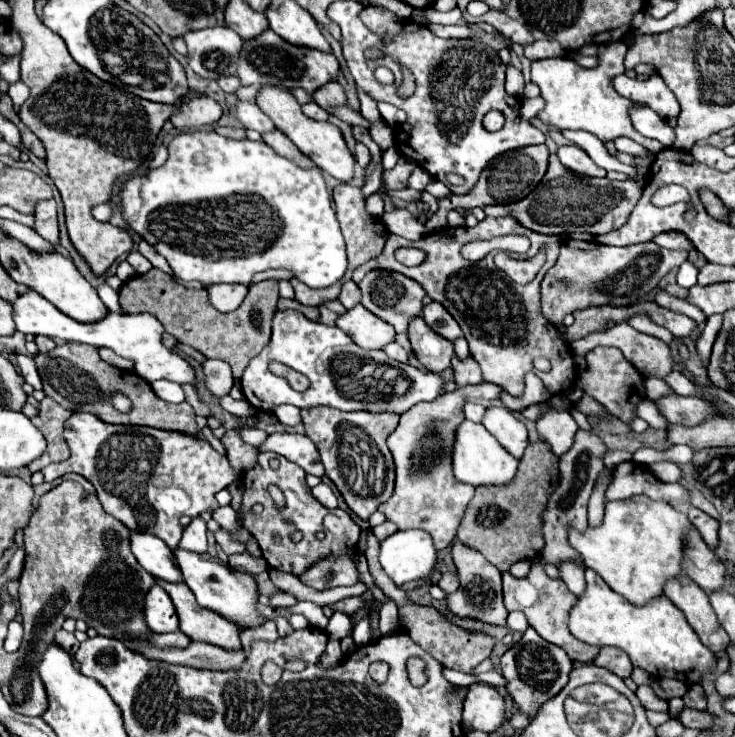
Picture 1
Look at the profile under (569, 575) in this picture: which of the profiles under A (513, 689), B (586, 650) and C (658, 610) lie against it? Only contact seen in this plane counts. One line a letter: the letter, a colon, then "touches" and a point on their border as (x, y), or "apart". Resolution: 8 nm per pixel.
A: apart
B: touches (568, 587)
C: touches (585, 583)

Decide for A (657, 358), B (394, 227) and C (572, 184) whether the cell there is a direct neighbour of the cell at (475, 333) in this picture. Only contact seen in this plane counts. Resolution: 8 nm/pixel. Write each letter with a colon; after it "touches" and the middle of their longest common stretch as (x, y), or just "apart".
A: touches (571, 348)
B: touches (408, 239)
C: touches (525, 226)

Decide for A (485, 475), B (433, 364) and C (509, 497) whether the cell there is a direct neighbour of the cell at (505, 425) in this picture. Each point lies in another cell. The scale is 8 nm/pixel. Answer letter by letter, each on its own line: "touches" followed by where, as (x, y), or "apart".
A: touches (499, 442)
B: apart
C: touches (523, 452)

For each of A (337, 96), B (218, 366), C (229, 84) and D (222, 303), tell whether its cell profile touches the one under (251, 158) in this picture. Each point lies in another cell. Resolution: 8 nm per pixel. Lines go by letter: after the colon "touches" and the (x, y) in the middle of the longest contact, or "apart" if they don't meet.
A: apart
B: apart
C: apart
D: touches (227, 283)

